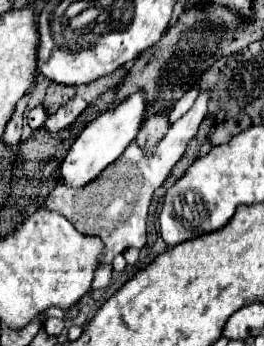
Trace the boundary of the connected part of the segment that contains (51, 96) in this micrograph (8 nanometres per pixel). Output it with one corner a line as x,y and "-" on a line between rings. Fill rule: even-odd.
50,84
46,90
46,98
44,98
44,108
48,114
52,114
54,108
62,106
62,102
68,102
74,96
74,88
72,86
64,86
64,84

